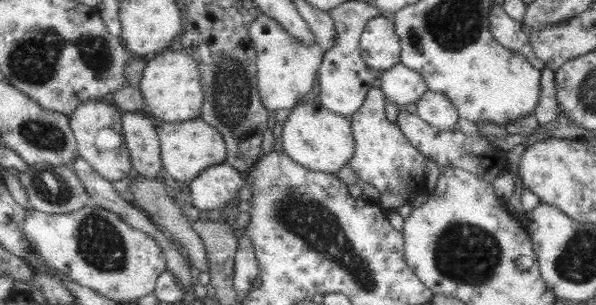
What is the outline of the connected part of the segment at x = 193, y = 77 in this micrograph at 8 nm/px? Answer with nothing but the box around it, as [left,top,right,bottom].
[140,49,206,122]

